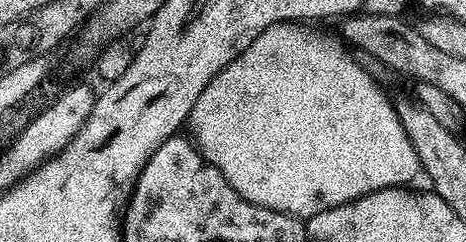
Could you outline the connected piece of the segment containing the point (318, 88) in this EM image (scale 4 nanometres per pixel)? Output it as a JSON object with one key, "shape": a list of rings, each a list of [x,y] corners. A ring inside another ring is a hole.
{"shape":[[[284,21],[267,27],[267,31],[258,35],[255,43],[247,47],[247,51],[243,51],[234,61],[227,63],[227,67],[223,67],[223,71],[219,71],[219,75],[215,75],[211,83],[207,83],[207,87],[203,87],[203,95],[195,99],[195,107],[189,116],[187,129],[193,132],[191,140],[201,156],[221,172],[223,179],[227,179],[227,183],[231,183],[231,187],[235,187],[235,191],[239,191],[243,199],[259,207],[267,207],[271,211],[308,219],[319,215],[319,211],[327,211],[331,207],[351,203],[363,195],[380,189],[408,186],[412,182],[409,180],[415,175],[418,176],[419,166],[415,147],[411,147],[411,139],[407,139],[407,131],[403,131],[403,123],[399,119],[394,102],[392,100],[389,102],[388,95],[380,87],[382,86],[377,79],[355,63],[350,50],[340,36],[332,37],[329,33],[320,33],[317,27],[309,23]]]}

